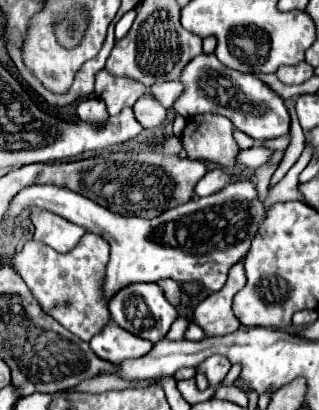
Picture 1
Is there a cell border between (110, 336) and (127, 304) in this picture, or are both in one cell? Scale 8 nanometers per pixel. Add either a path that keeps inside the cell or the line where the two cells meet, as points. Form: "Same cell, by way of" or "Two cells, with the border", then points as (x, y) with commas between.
Two cells, with the border (112, 322), (115, 322), (125, 331), (129, 331), (129, 333), (137, 335), (137, 337), (148, 339), (154, 344)

